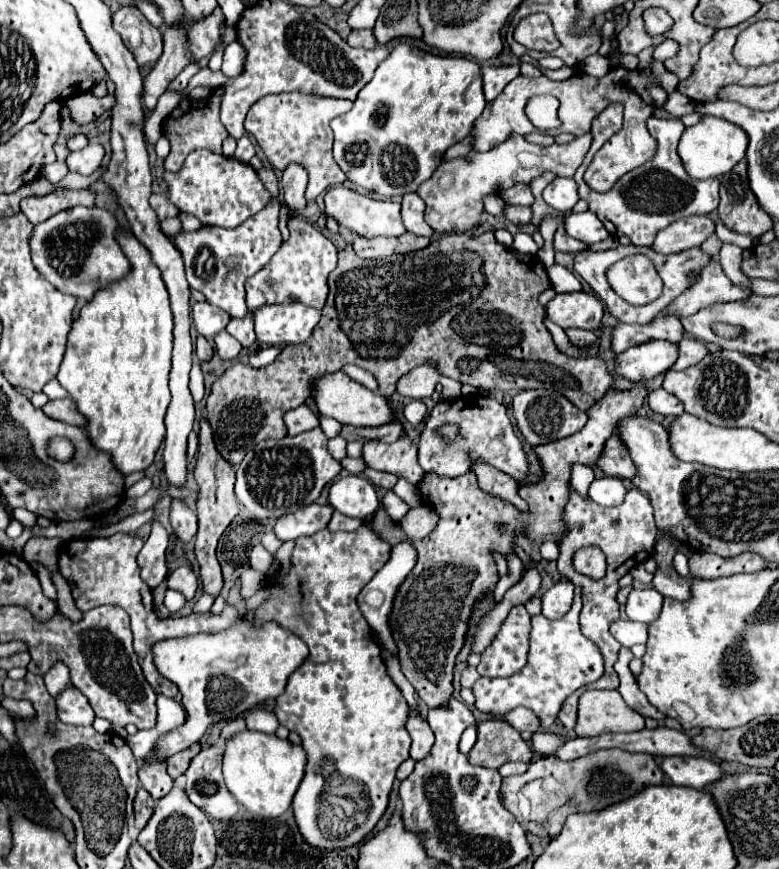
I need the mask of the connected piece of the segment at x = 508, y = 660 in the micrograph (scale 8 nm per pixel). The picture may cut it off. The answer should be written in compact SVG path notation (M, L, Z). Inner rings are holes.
M517 605L509 611L493 643L483 651L481 663L477 665L479 675L483 677L509 677L517 673L529 651L529 631L531 615L523 605Z

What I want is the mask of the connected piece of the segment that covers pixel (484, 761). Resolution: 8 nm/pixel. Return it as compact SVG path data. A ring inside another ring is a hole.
M483 721L477 725L477 743L469 751L469 763L499 769L507 761L529 763L533 753L531 746L507 721Z

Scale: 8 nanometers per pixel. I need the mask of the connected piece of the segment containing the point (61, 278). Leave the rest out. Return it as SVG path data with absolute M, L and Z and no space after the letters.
M71 207L59 211L33 227L29 237L33 265L59 291L89 301L97 289L129 271L129 261L115 241L115 229L117 219L105 209Z

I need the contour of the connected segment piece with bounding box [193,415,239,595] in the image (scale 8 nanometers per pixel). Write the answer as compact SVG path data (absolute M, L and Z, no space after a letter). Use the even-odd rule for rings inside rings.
M205 415L199 421L199 453L197 453L197 461L193 467L193 475L195 475L195 481L199 485L199 497L195 503L195 507L197 507L195 511L199 517L199 531L195 535L195 555L197 555L197 561L201 565L199 579L203 583L205 593L219 595L219 591L223 587L223 577L221 577L219 561L215 557L215 547L217 547L217 541L223 535L223 531L235 519L235 515L239 511L239 503L237 503L235 493L233 493L233 485L235 485L233 467L227 461L223 461L223 457L219 457L219 453L215 449L213 435L211 435L211 425L209 425Z

